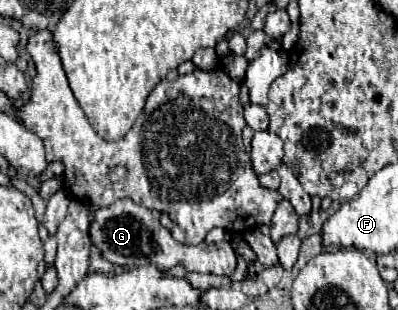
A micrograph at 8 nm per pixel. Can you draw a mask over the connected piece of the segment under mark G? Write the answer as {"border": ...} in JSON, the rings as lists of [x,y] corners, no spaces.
{"border":[[[119,199],[109,207],[95,209],[93,223],[89,225],[89,237],[93,245],[101,251],[101,255],[119,267],[139,267],[145,263],[153,263],[159,269],[171,269],[177,263],[183,263],[187,271],[195,273],[215,273],[215,275],[231,275],[235,271],[235,251],[229,241],[221,243],[199,243],[195,247],[177,243],[171,233],[159,225],[159,213],[147,207],[133,203],[131,199]]]}

